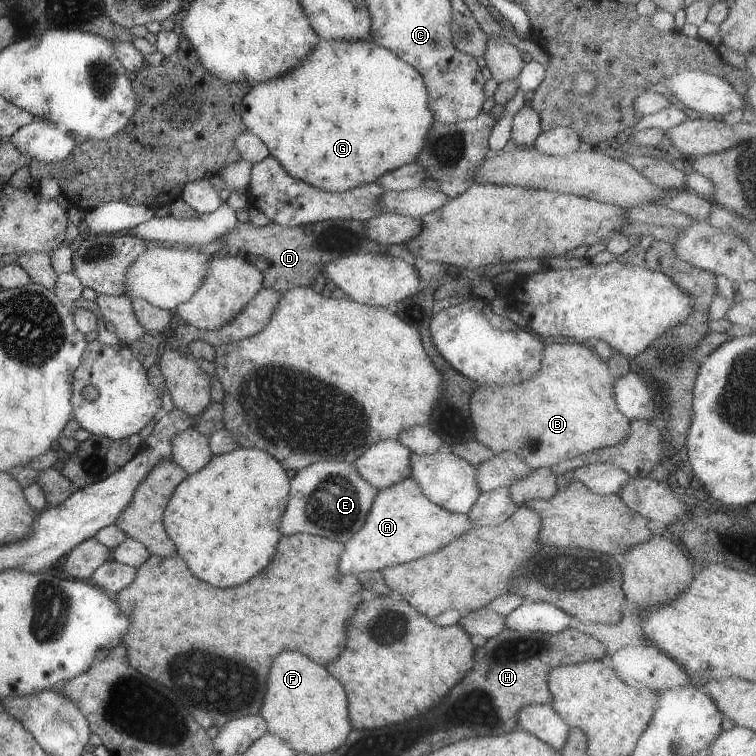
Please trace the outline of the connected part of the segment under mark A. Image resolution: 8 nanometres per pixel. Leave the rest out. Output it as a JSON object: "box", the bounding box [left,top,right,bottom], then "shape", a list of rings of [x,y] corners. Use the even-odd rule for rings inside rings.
{"box":[339,478,473,575],"shape":[[[409,478],[390,487],[378,489],[363,526],[344,542],[339,555],[339,572],[357,575],[365,570],[383,570],[417,560],[449,544],[473,528],[469,517],[454,513],[433,504],[419,488],[415,479]]]}

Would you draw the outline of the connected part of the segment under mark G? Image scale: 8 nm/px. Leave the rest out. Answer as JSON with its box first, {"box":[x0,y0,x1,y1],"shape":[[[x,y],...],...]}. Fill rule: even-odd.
{"box":[240,38,435,193],"shape":[[[321,38],[298,67],[295,66],[276,79],[250,86],[241,101],[240,117],[246,126],[246,130],[257,136],[265,144],[270,155],[275,158],[289,176],[319,190],[338,193],[367,183],[375,183],[383,173],[415,162],[424,146],[427,131],[435,121],[428,107],[428,94],[422,76],[406,62],[397,58],[393,51],[384,49],[367,40],[335,41]]]}

